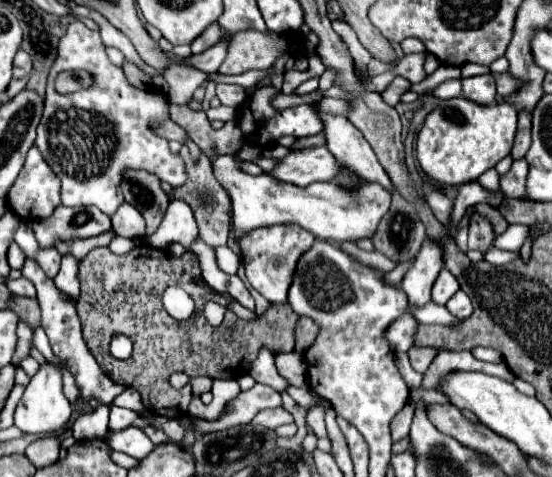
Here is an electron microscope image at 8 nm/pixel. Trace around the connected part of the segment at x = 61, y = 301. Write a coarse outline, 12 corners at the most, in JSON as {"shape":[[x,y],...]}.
{"shape":[[33,259],[21,271],[37,289],[51,349],[71,365],[85,401],[111,405],[125,387],[89,353],[75,301]]}

